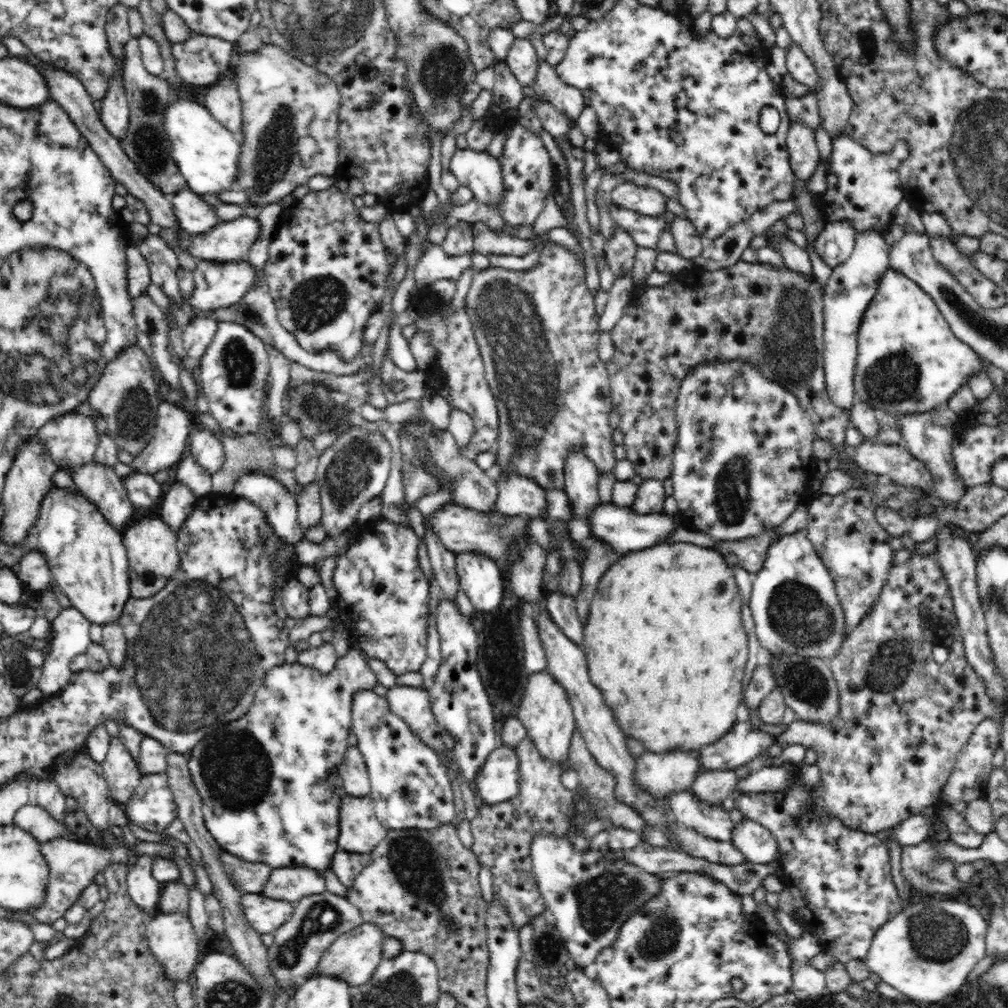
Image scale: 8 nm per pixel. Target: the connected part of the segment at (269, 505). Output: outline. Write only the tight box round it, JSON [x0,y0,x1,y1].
[233,473,304,544]

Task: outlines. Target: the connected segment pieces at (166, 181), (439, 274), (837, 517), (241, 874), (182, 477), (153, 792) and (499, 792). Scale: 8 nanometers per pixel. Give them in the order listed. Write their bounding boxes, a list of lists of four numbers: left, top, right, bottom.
[[120,36,191,196],[415,245,491,291],[806,487,895,636],[222,851,272,893],[172,454,213,498],[125,772,178,834],[476,745,520,806]]

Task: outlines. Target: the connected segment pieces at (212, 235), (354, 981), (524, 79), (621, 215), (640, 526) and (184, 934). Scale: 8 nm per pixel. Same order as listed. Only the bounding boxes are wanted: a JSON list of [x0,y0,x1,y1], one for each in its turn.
[[177,214,260,264],[308,922,387,988],[504,39,540,86],[605,196,668,251],[589,503,687,558],[146,912,202,983]]

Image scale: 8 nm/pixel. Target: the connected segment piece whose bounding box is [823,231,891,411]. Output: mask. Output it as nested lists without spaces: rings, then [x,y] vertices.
[[[862,231],[857,235],[855,240],[855,248],[852,255],[839,266],[832,270],[832,275],[828,278],[826,284],[823,303],[824,303],[824,330],[823,330],[823,347],[824,347],[824,370],[826,380],[826,390],[828,390],[828,397],[835,406],[845,408],[850,411],[852,404],[856,401],[854,393],[854,371],[855,362],[857,359],[857,334],[868,310],[870,301],[876,296],[878,292],[878,284],[880,278],[887,272],[890,266],[890,246],[884,241],[885,237],[882,233],[876,231]]]

